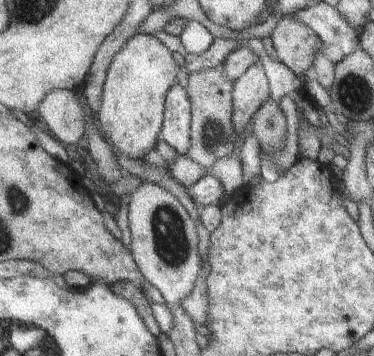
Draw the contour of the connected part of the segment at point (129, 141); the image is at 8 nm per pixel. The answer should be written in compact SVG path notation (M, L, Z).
M151 34L133 35L115 55L104 86L101 108L98 110L100 130L110 142L114 153L119 149L123 154L135 160L146 158L162 138L166 118L166 100L171 88L176 85L179 66L173 58L173 52Z

